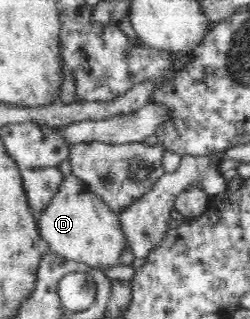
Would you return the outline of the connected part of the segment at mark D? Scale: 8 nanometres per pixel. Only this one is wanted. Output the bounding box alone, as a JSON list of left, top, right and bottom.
[37,175,126,270]

